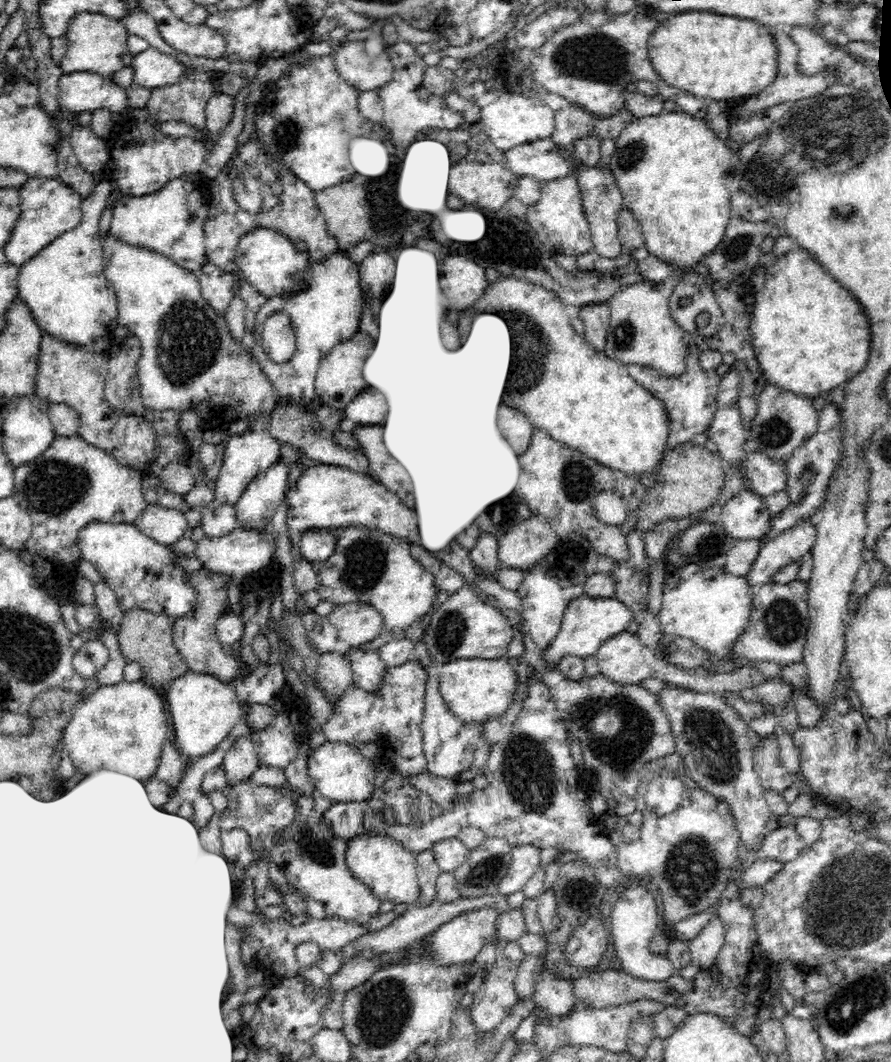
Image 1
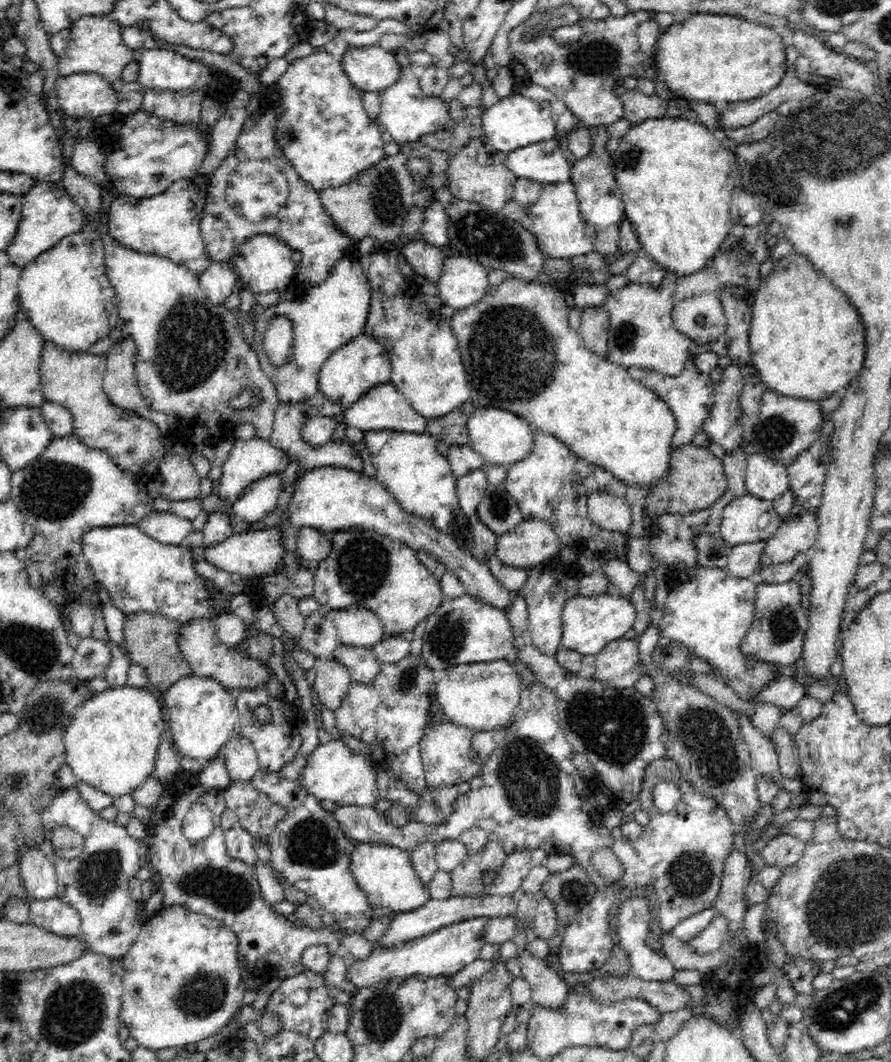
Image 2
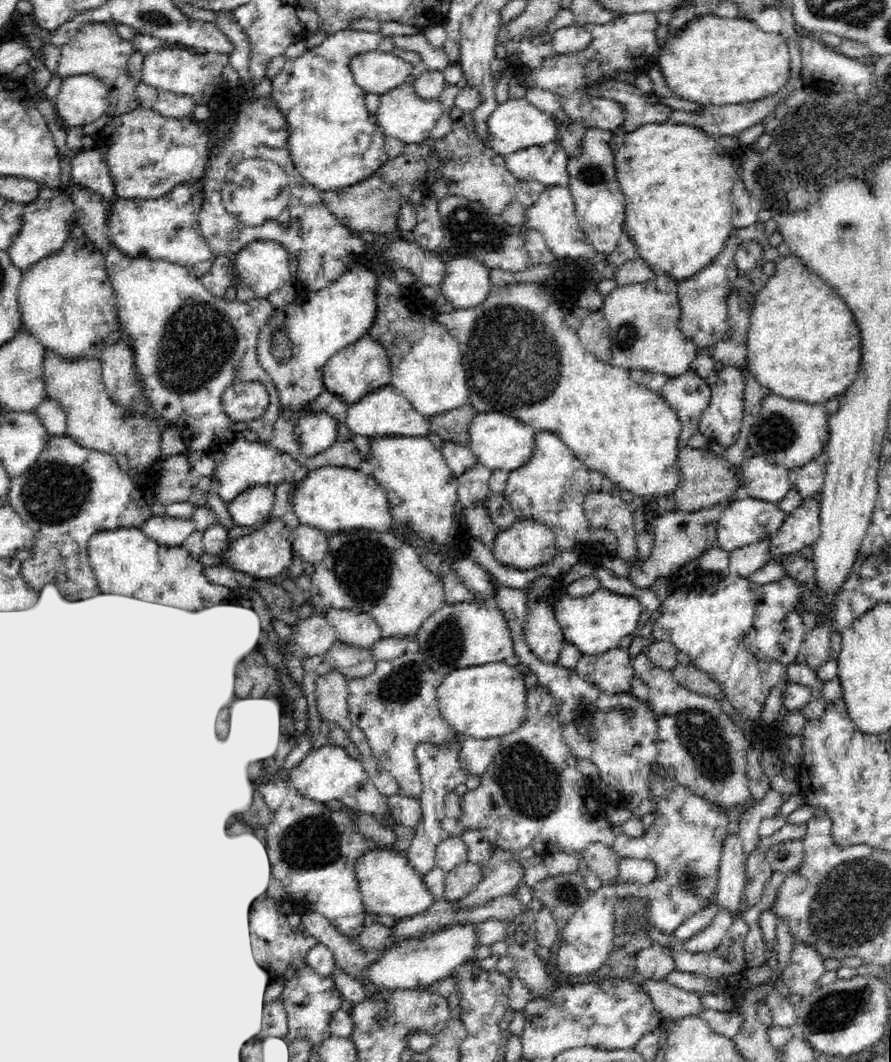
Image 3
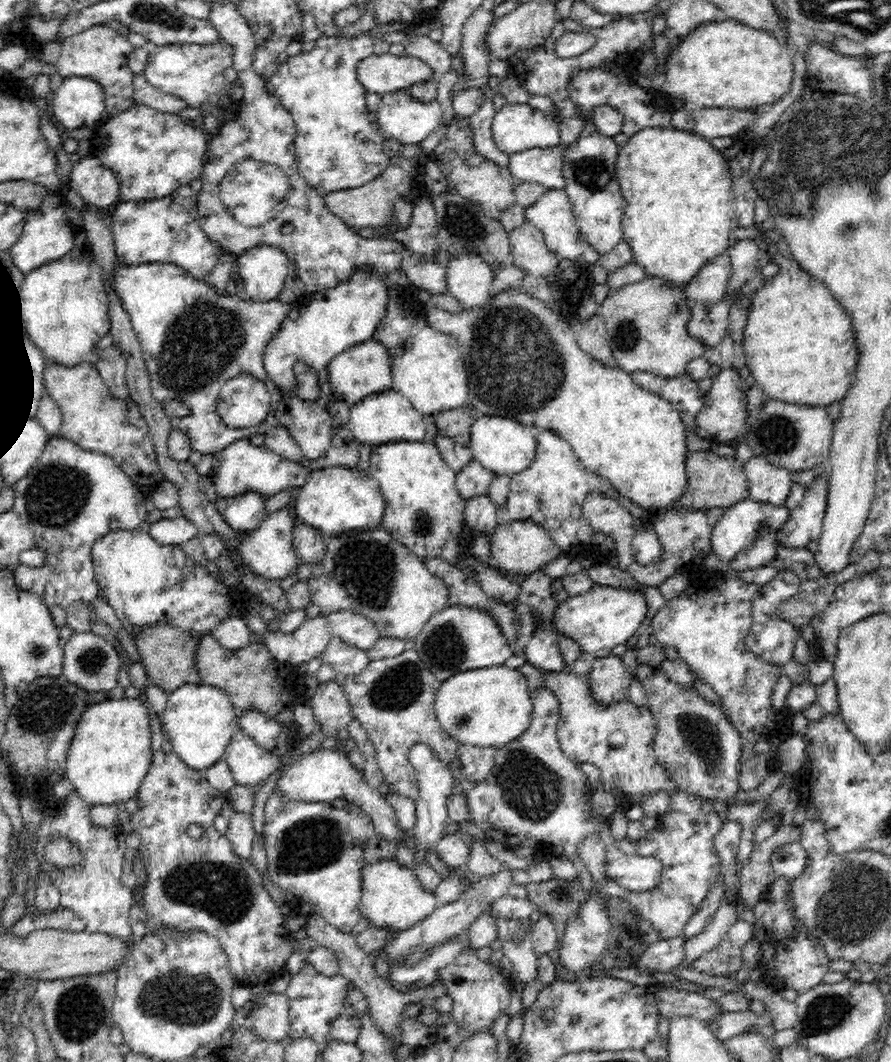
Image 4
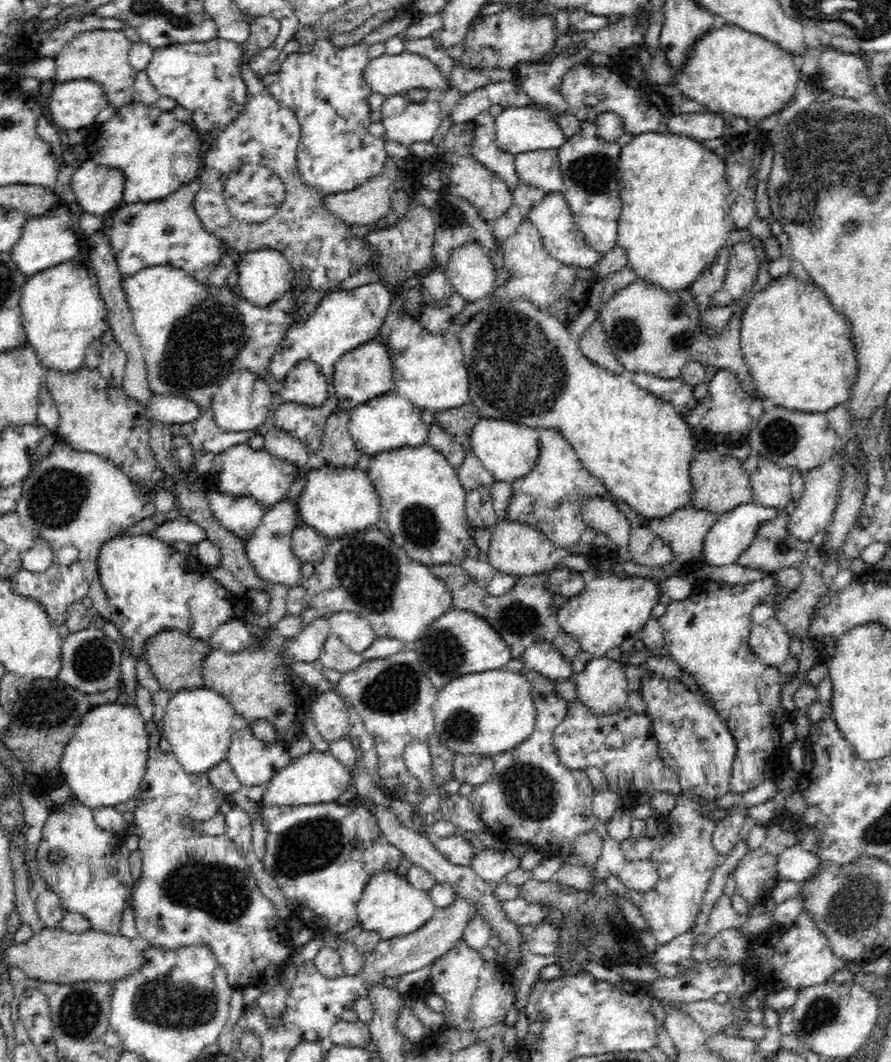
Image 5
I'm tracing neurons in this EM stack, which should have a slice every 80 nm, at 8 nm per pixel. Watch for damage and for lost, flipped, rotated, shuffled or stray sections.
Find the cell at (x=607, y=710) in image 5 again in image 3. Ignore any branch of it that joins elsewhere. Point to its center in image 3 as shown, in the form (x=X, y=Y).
(x=614, y=673)

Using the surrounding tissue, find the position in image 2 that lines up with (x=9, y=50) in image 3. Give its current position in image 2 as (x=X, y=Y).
(x=9, y=50)

